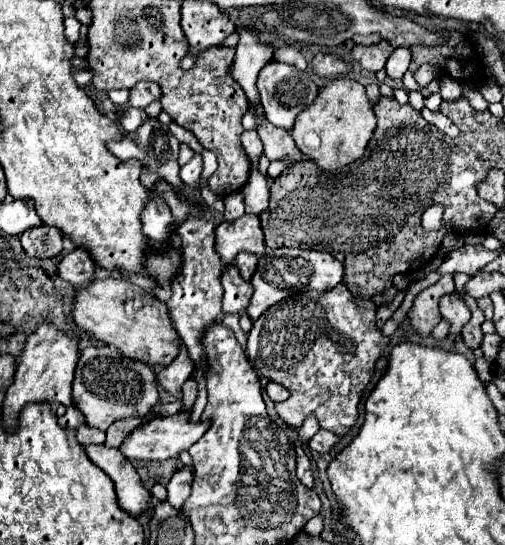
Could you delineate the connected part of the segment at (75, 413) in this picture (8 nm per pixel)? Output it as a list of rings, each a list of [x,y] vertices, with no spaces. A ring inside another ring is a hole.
[[[69,406],[67,412],[59,418],[59,426],[61,428],[73,428],[73,430],[77,430],[79,426],[83,426],[83,414],[75,406]]]

